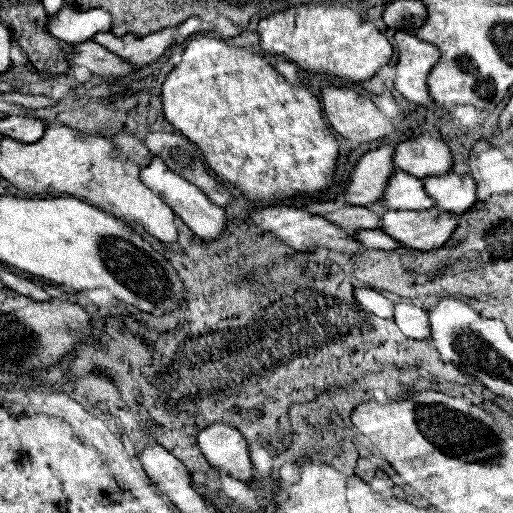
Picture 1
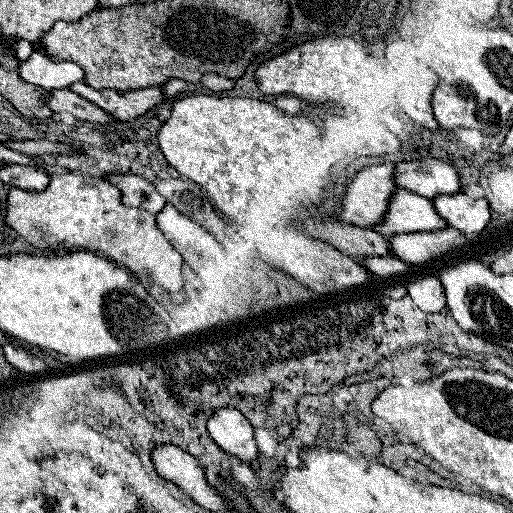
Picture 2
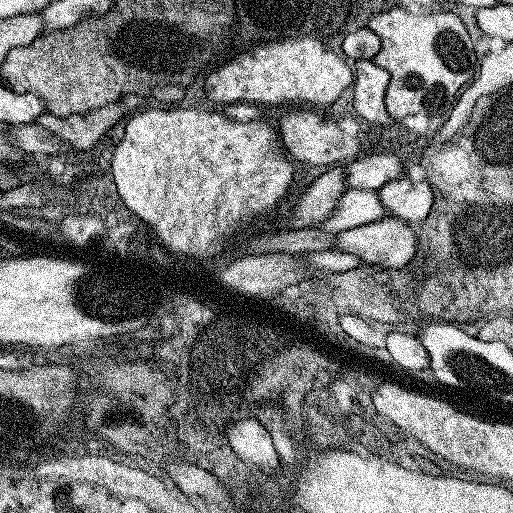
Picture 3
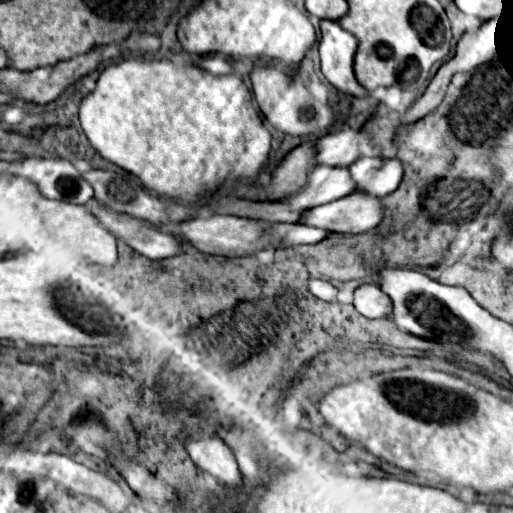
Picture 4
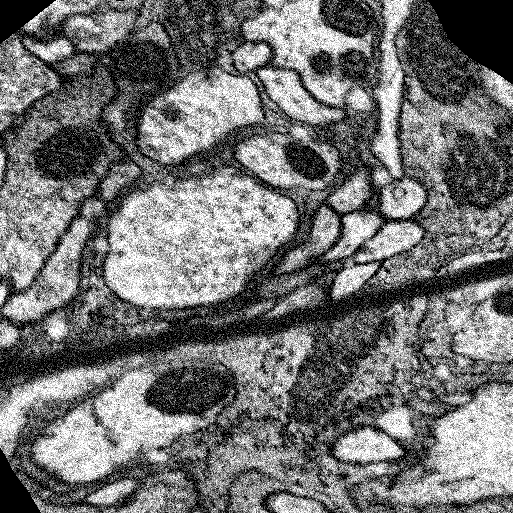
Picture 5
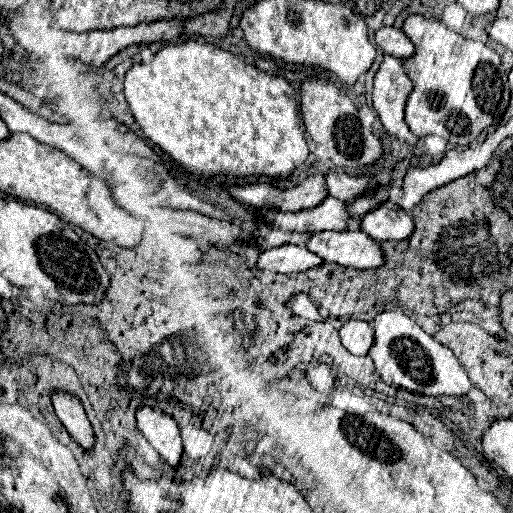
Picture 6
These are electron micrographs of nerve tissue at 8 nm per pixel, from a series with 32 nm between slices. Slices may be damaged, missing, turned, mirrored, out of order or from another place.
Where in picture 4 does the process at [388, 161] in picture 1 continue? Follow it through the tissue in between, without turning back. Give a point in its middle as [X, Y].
[294, 170]

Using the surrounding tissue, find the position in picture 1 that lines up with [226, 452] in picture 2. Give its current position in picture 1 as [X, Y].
[214, 463]

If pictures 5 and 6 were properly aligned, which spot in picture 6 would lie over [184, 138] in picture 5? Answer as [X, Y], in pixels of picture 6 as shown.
[282, 42]

